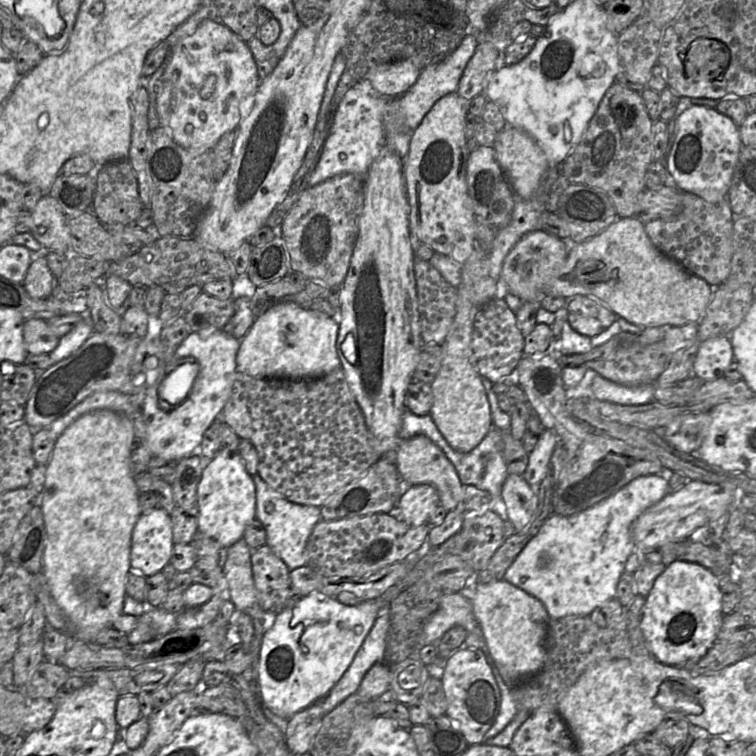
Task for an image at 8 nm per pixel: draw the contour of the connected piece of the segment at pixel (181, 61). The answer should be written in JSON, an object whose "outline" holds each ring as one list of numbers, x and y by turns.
{"outline":[[204,19,192,35,169,48,166,58,167,69,162,76,157,95,161,126,167,128,174,141,187,150,213,148,222,135,235,131,250,112,261,82,247,42,218,19]]}

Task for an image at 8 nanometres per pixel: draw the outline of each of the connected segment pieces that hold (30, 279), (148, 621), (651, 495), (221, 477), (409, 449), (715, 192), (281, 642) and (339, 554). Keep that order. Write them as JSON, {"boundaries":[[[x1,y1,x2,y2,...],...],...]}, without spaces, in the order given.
{"boundaries":[[[47,249,36,251,36,255,31,262,24,279,23,287,32,298,49,298,51,291,56,285,56,278,50,271,45,258,45,254,48,252,52,251]],[[161,608,147,610,137,617,135,629,127,634,129,644,146,643,176,630,177,614]],[[663,471,633,479,613,495,580,513,567,517,552,514,516,556,503,579,538,599,551,619,589,616,595,608,616,598,616,587,626,560,636,547,630,531,632,523,670,491,668,474]],[[220,449,206,464,197,487,197,507,198,531,216,540,223,549,243,538,246,527,256,518,256,490,237,451]],[[416,435,401,441,395,453,395,464,405,486,432,485,438,491,439,505,444,507,447,512,460,509,463,485,457,471,444,452,428,437]],[[692,105,678,117,676,136,664,165,678,189,717,203,727,198,742,147,739,127,731,118,714,108]],[[311,592,293,606,279,611,272,627,263,634,256,666,257,685,263,704,275,714,290,718,298,711,322,701,348,669,379,611,386,606,382,597,349,606,323,593]],[[375,513,359,517,350,517,333,521,320,520,313,528,307,541,308,564,317,572,333,577,362,577,378,571,394,562,402,562,417,554,420,548,430,548,427,544,429,526,410,525,392,514]]]}

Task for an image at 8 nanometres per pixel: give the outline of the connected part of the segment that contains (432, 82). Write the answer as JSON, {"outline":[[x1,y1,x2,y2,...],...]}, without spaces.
{"outline":[[475,34,467,35,448,57,425,67,415,84,397,98,381,96,366,79,357,82,338,105,308,185,315,186,343,173,365,176,385,146,404,160,409,153,412,132,438,100,456,92,461,76,478,45]]}

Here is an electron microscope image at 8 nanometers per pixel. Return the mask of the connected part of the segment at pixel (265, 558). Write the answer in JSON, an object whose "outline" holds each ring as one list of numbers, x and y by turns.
{"outline":[[267,544,252,551,251,564,261,608,277,612,291,587,289,568]]}

